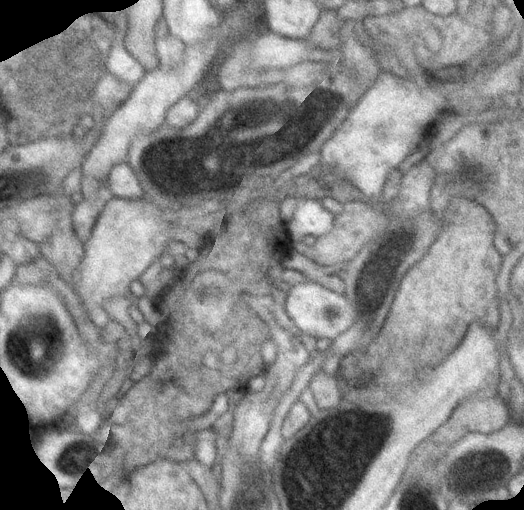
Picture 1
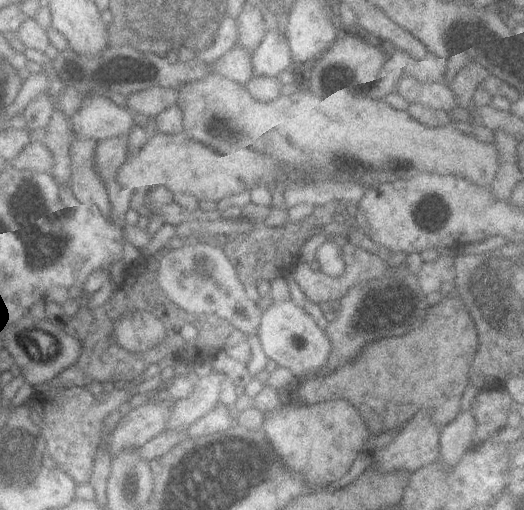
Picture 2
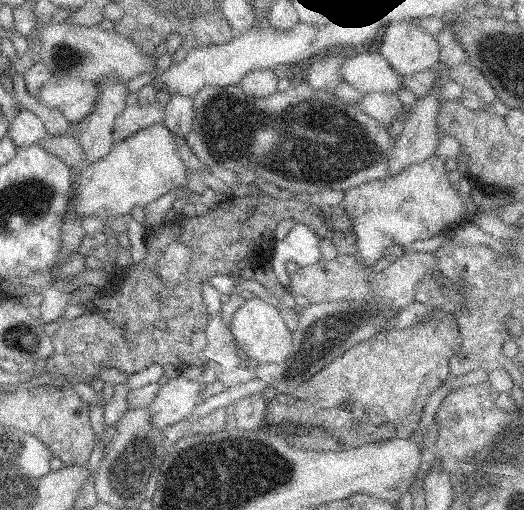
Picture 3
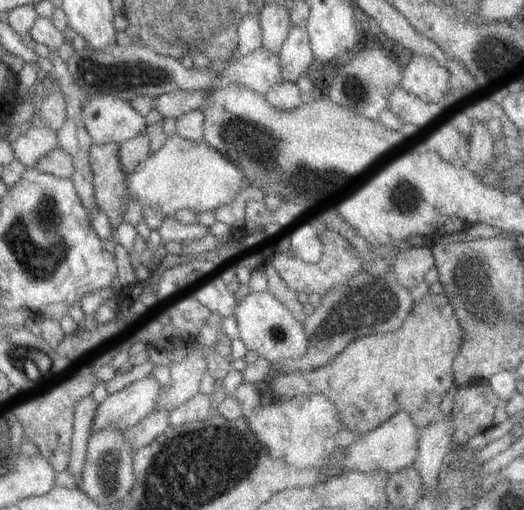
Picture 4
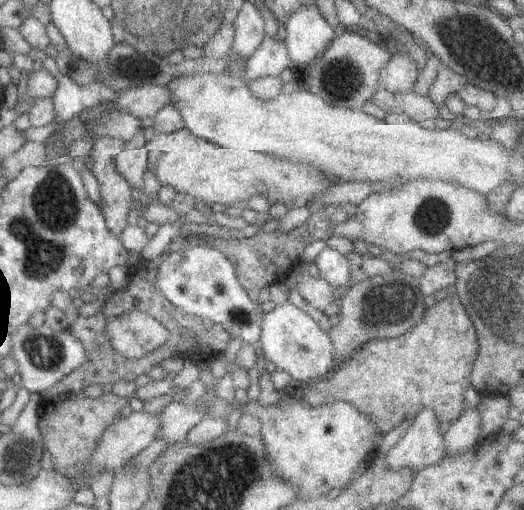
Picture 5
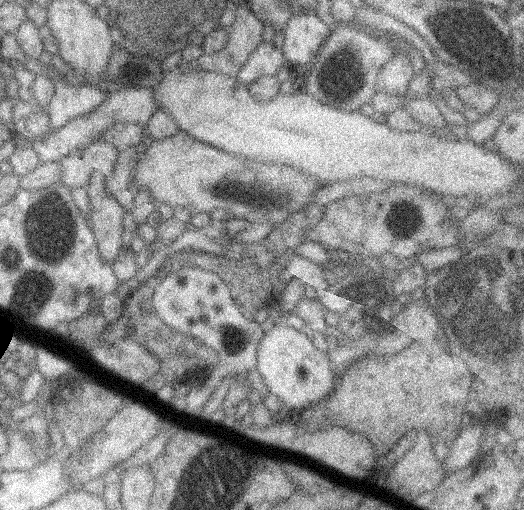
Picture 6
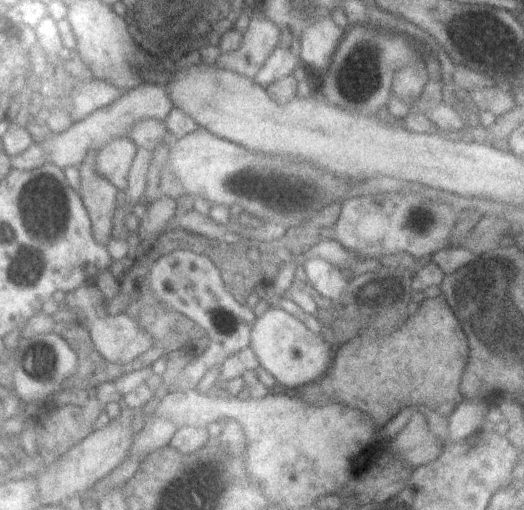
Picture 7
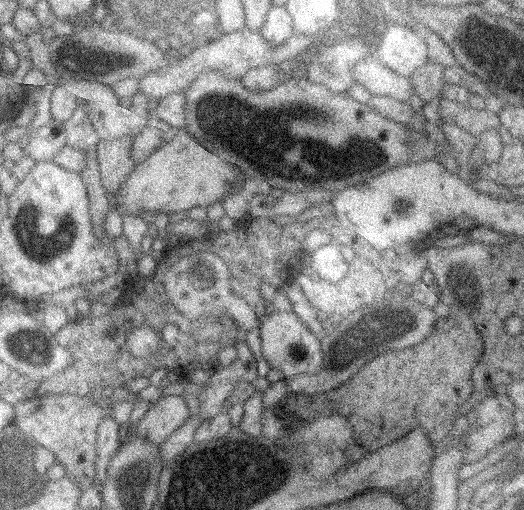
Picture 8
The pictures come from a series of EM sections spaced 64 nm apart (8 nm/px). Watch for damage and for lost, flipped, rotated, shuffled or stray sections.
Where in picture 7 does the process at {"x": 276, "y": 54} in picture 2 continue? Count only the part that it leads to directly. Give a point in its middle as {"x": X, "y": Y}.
{"x": 280, "y": 65}

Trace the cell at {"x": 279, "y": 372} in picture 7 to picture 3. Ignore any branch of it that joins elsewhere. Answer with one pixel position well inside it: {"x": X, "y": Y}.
{"x": 256, "y": 327}

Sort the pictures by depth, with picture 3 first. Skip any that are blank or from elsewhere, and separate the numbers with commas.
3, 1, 8, 4, 2, 5, 6, 7

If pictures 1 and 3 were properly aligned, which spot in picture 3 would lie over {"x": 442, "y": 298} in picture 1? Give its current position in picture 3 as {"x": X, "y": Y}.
{"x": 376, "y": 383}

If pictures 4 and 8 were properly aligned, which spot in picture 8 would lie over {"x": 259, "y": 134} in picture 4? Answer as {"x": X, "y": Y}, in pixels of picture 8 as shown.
{"x": 237, "y": 115}

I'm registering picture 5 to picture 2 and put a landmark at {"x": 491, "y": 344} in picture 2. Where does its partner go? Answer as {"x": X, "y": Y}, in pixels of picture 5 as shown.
{"x": 491, "y": 346}

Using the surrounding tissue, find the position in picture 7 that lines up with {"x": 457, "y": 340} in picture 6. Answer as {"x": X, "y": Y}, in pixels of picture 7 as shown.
{"x": 475, "y": 336}

